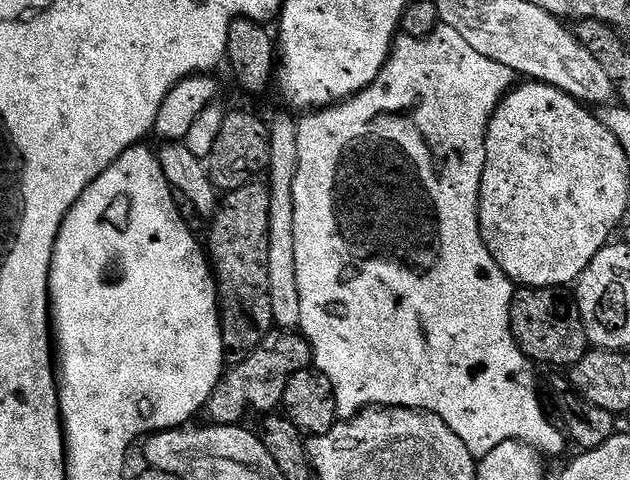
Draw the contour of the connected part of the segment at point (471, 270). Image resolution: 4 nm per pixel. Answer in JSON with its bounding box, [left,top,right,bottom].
[293,25,569,460]

